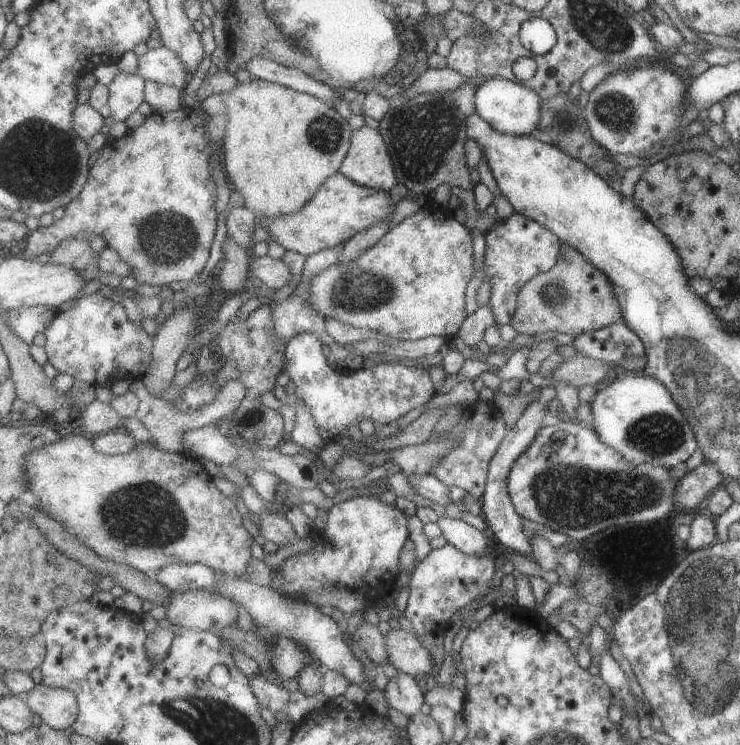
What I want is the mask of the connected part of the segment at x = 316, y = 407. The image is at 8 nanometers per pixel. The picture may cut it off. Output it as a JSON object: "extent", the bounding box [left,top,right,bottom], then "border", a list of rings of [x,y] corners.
{"extent":[286,332,436,435],"border":[[[304,332],[296,335],[288,344],[288,370],[286,374],[297,386],[299,400],[310,406],[316,422],[331,435],[342,434],[350,426],[360,425],[364,420],[374,420],[377,425],[392,424],[412,410],[428,404],[436,396],[436,386],[426,367],[410,367],[399,363],[381,363],[359,371],[334,368],[329,356],[324,354],[325,342]]]}

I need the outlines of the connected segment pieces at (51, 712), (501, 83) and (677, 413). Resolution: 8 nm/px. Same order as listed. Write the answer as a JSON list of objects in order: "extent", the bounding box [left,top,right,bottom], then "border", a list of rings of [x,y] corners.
[{"extent":[25,682,82,729],"border":[[[43,682],[25,697],[44,722],[56,729],[73,727],[82,714],[77,693],[68,688],[51,687]]]},{"extent":[474,77,542,136],"border":[[[494,77],[482,82],[474,96],[476,112],[484,120],[487,120],[498,132],[516,136],[526,136],[538,129],[542,116],[540,104],[542,99],[534,90],[502,77]]]},{"extent":[590,374,699,470],"border":[[[625,374],[615,378],[606,388],[596,392],[594,400],[590,402],[590,412],[594,416],[592,430],[598,434],[598,438],[606,446],[620,452],[632,464],[649,462],[672,470],[681,462],[686,462],[699,447],[694,430],[690,428],[690,424],[688,424],[686,416],[682,414],[682,410],[678,408],[678,404],[674,404],[670,392],[651,376]]]}]

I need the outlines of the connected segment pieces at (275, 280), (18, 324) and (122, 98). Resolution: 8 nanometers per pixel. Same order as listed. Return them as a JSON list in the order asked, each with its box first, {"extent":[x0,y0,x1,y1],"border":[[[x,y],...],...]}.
[{"extent":[251,255,294,290],"border":[[[253,255],[251,270],[252,275],[257,276],[272,290],[282,290],[284,286],[290,285],[294,276],[284,260],[269,255],[263,257]]]},{"extent":[10,305,61,345],"border":[[[40,305],[37,307],[22,307],[10,311],[10,326],[31,345],[40,332],[45,333],[51,328],[52,322],[61,313],[59,308]]]},{"extent":[109,71,146,121],"border":[[[122,71],[120,76],[114,80],[114,84],[109,87],[112,92],[110,106],[112,107],[113,118],[116,121],[128,120],[146,102],[146,78],[140,74]]]}]

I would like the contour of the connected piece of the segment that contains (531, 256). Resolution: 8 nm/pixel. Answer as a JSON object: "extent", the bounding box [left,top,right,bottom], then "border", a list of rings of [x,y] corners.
{"extent":[484,211,563,324],"border":[[[514,211],[509,217],[498,219],[484,234],[485,257],[484,278],[490,279],[491,296],[488,304],[492,308],[496,324],[511,324],[518,304],[520,288],[540,272],[548,272],[561,256],[563,245],[554,232],[542,228],[538,222],[528,220],[523,213]]]}

